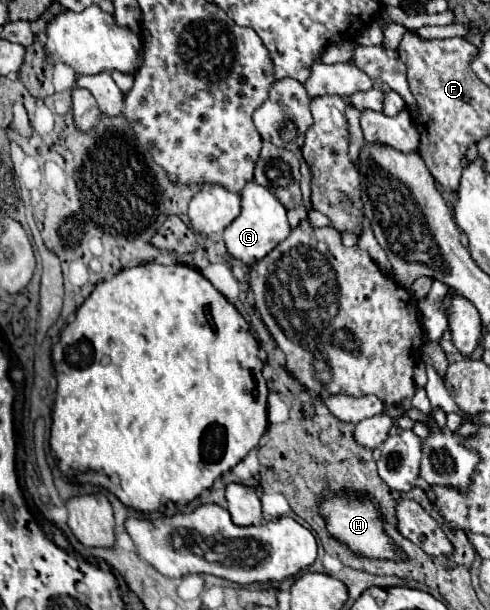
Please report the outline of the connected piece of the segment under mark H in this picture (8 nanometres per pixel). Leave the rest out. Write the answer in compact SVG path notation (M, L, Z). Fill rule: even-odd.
M335 496L331 500L325 500L321 504L321 514L325 514L327 518L327 530L333 538L345 542L353 552L361 554L361 556L369 556L369 558L403 558L401 552L397 552L393 548L393 544L389 542L389 538L385 536L383 528L381 528L381 520L377 514L377 508L371 500L365 500L363 504L357 502L353 496Z

